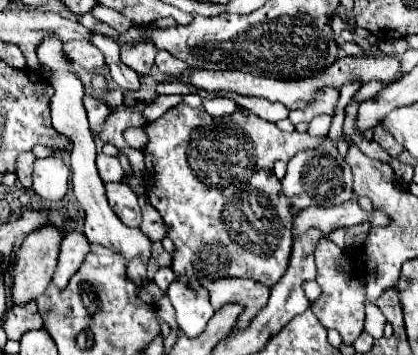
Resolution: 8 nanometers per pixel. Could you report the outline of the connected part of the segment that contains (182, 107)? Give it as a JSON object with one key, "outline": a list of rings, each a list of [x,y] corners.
{"outline":[[[177,104],[175,108],[167,110],[161,118],[157,118],[155,122],[149,122],[145,126],[147,130],[147,136],[149,136],[149,142],[145,146],[145,188],[147,188],[147,196],[149,196],[149,202],[157,208],[157,212],[163,216],[165,224],[167,224],[167,236],[173,240],[175,244],[175,254],[173,254],[173,272],[177,276],[183,276],[183,274],[193,274],[193,276],[203,276],[203,278],[225,278],[225,276],[241,276],[241,278],[255,278],[259,282],[263,282],[265,286],[273,286],[287,270],[289,266],[289,258],[291,258],[291,248],[293,248],[293,236],[291,236],[291,220],[293,220],[293,214],[291,214],[291,204],[287,202],[287,198],[283,198],[283,192],[281,192],[281,184],[279,180],[275,178],[273,174],[273,164],[277,160],[289,160],[293,158],[297,152],[301,150],[313,150],[317,146],[323,144],[323,136],[311,136],[309,132],[301,134],[301,132],[291,132],[291,134],[285,134],[281,132],[273,122],[267,122],[255,114],[249,114],[247,110],[237,110],[233,114],[227,114],[227,116],[209,116],[203,108],[191,108],[187,104]]]}

